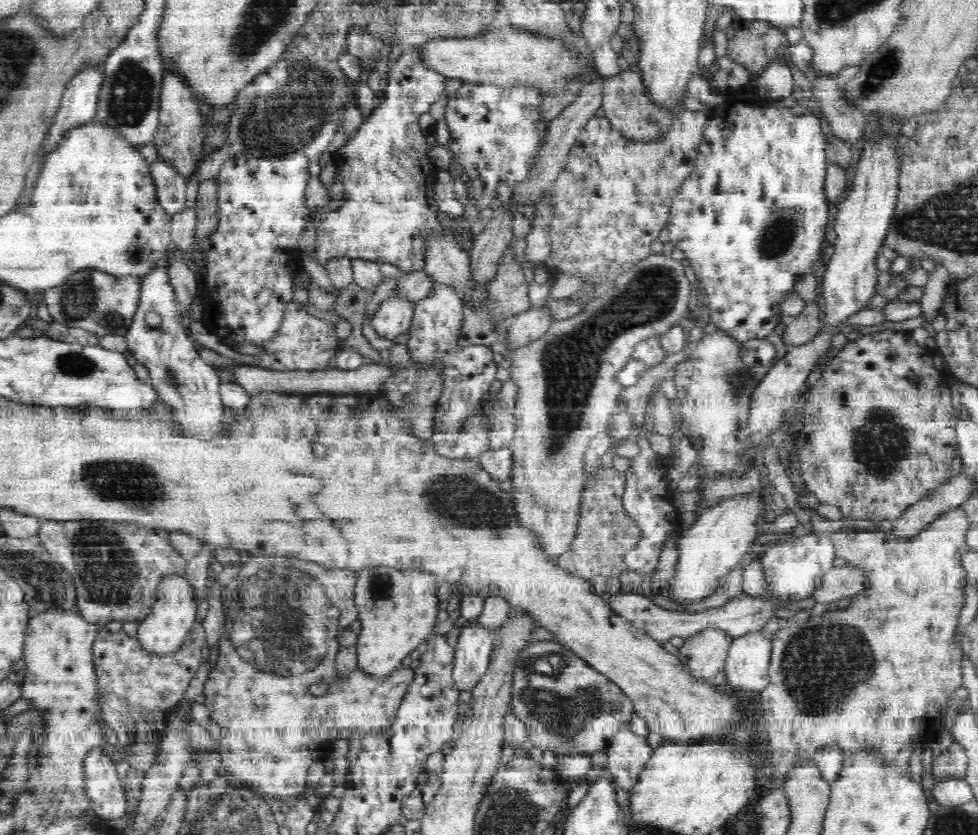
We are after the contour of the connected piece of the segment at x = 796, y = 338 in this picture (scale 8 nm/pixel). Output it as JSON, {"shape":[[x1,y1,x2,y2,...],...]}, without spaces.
{"shape":[[817,301,808,303,799,315,788,321,782,342,789,350,791,347,814,340,820,329,820,309]]}

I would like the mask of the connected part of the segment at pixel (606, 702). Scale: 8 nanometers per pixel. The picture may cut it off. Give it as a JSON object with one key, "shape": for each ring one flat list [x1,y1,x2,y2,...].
{"shape":[[540,641,521,656,519,668,513,672,512,710,518,720,526,723,531,748,546,749,557,755,598,752,606,748,615,734,628,726,635,714,632,699,614,681,584,658,558,641]]}

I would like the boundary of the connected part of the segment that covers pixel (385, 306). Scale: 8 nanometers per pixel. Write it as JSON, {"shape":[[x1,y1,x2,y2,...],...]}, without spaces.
{"shape":[[395,292,394,296,382,301,373,314,372,328,378,336,386,340,394,340,410,328,416,301,409,300,402,293]]}

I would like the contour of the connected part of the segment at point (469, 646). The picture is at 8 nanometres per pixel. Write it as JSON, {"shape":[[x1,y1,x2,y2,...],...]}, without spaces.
{"shape":[[476,622,463,623,453,658,453,679,458,689,471,691,482,680,490,660,492,638,492,632]]}

